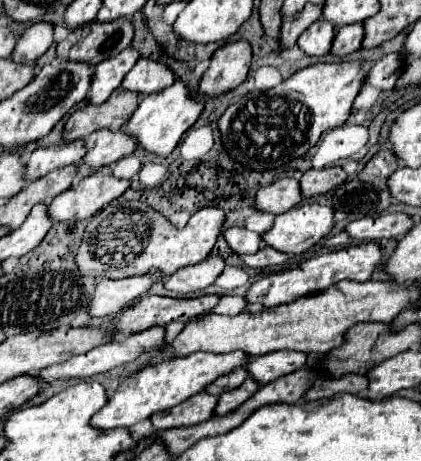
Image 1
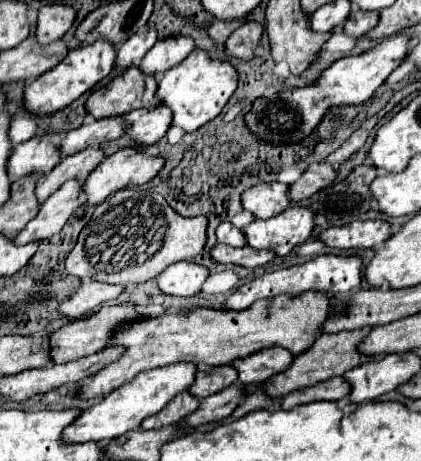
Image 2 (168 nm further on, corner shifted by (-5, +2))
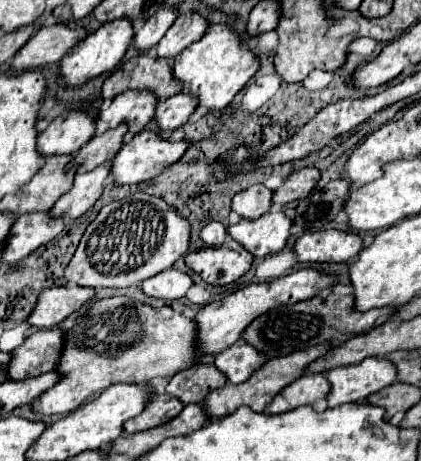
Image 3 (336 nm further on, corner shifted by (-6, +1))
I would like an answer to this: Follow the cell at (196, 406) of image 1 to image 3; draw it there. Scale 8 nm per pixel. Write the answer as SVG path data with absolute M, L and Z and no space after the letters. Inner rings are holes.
M157 393L145 407L145 411L125 423L125 433L139 433L153 427L159 427L175 419L183 411L183 403L167 393Z

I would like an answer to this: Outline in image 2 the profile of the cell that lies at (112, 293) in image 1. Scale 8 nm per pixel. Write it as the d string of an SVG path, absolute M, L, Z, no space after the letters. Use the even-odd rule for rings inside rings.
M84 280L60 306L58 312L60 316L66 318L78 318L86 316L86 312L94 312L100 304L118 298L122 292L122 286L112 286L112 284L102 284L94 280Z

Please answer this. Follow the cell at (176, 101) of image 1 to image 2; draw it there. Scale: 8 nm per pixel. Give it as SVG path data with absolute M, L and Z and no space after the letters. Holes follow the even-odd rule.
M194 50L186 60L162 74L156 94L162 98L162 104L172 108L172 126L180 126L184 132L194 132L222 112L236 86L238 72L228 60L216 60L206 50Z

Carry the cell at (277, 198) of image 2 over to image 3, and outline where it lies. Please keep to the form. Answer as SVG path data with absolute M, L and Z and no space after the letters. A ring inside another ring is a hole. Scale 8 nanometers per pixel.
M263 183L251 185L233 197L231 209L243 215L245 219L259 219L263 213L271 209L271 197L273 191L267 189Z

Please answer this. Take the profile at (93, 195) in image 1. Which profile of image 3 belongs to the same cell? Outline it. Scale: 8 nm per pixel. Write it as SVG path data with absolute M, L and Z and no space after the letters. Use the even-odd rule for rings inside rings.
M141 131L125 147L121 147L121 151L115 155L111 163L111 181L113 185L137 185L137 183L151 181L157 175L161 175L167 169L167 165L177 163L187 147L189 147L187 141L171 143L167 139L161 139L153 131Z

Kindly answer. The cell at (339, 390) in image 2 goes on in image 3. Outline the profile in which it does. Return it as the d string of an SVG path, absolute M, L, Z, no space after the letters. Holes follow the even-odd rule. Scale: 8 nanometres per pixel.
M309 373L303 375L301 379L293 381L291 385L287 385L277 397L275 401L267 407L269 413L285 413L291 409L297 409L301 405L313 405L319 399L327 397L329 389L329 381L325 377L325 373Z

